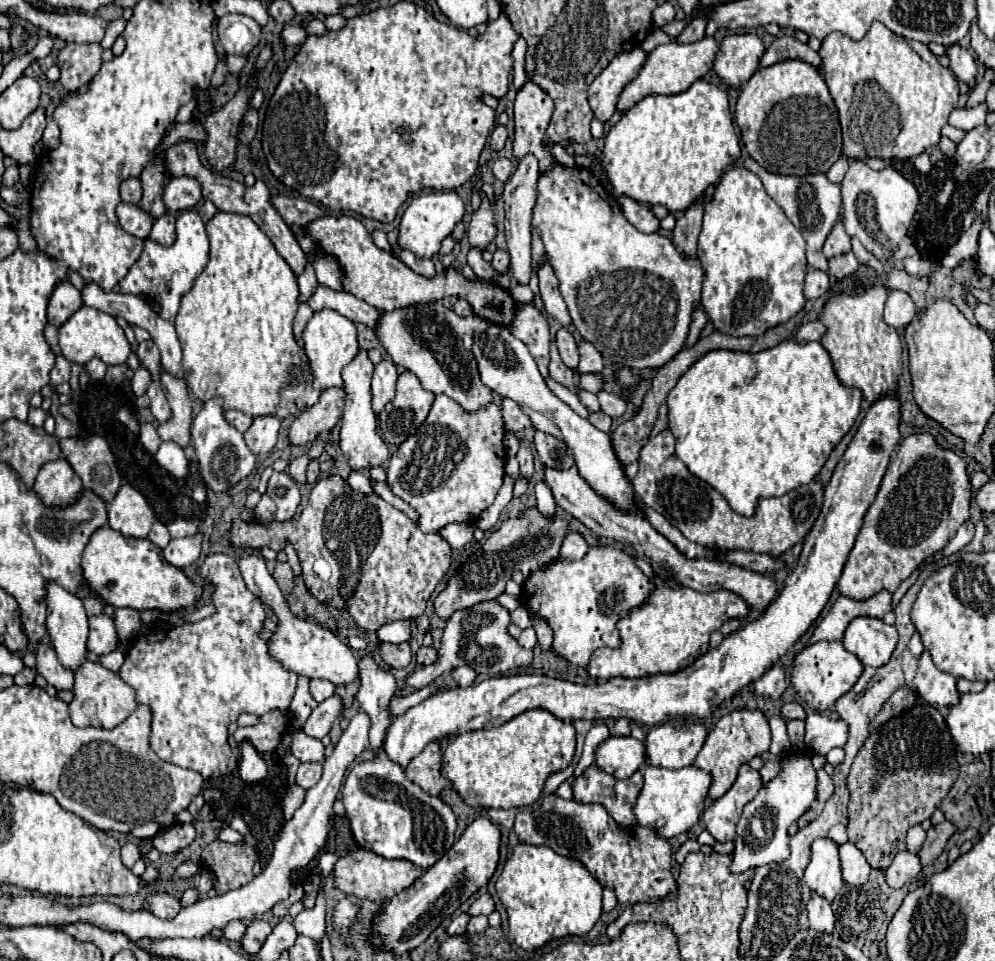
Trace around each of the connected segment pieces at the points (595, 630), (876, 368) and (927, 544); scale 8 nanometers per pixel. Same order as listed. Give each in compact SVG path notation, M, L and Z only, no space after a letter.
M594 546L582 560L552 562L522 584L522 604L530 612L548 620L554 630L552 650L564 656L570 664L586 668L596 648L616 648L620 636L616 622L632 608L644 604L652 592L652 582L632 562L630 554L614 546Z
M882 284L860 294L830 294L818 314L818 320L826 326L826 334L820 338L820 344L828 350L836 376L844 386L860 388L868 404L888 392L894 392L898 376L902 374L902 344L898 330L882 320L886 298L888 292Z
M928 432L904 438L890 460L876 500L864 516L862 530L844 564L838 588L844 596L866 600L880 590L894 592L924 558L944 550L958 526L970 518L972 486L966 460L944 450Z

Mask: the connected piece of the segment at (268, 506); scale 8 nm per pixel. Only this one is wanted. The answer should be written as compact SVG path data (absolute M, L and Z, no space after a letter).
M262 496L262 500L258 502L258 506L254 508L254 512L256 512L256 520L260 522L260 524L270 524L272 520L274 520L274 514L276 514L276 504L274 504L274 500L270 498L270 496Z

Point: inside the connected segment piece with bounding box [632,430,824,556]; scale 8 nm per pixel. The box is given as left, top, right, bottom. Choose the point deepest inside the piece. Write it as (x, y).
(663, 483)

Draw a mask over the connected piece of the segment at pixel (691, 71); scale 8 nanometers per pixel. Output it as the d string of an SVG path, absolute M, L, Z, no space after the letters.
M704 36L702 40L694 44L664 44L656 46L650 54L646 64L642 66L640 74L622 90L618 100L618 110L626 112L634 104L638 104L642 98L650 94L682 94L692 86L692 82L700 80L714 64L714 56L718 52L718 42L712 36Z

